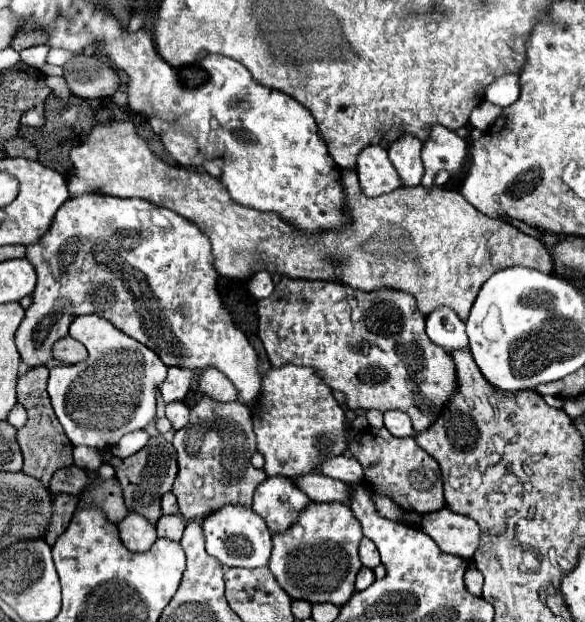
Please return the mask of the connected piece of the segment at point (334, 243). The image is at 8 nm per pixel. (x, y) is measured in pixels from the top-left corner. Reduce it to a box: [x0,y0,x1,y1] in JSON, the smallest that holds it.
[68,121,554,321]

